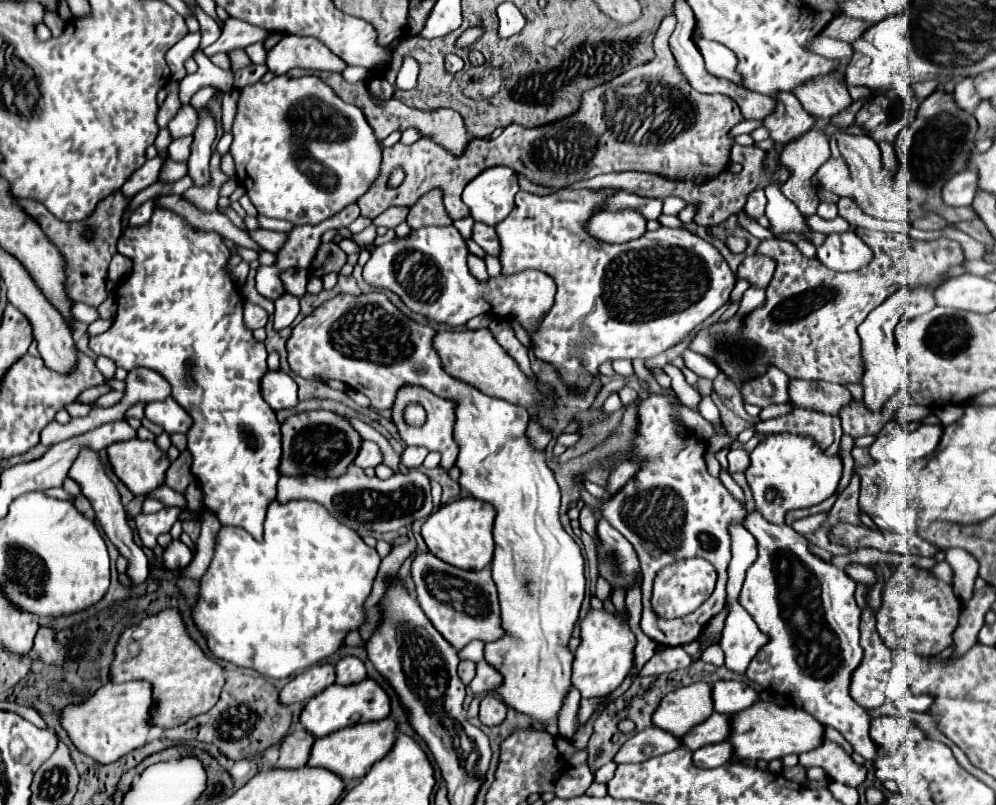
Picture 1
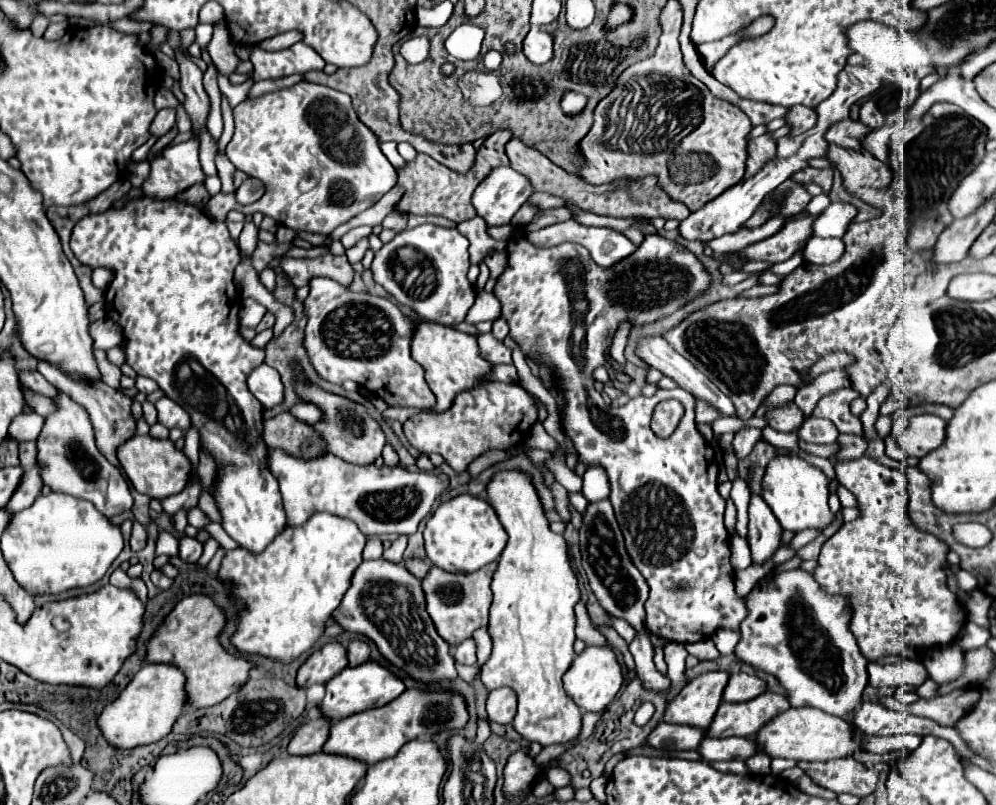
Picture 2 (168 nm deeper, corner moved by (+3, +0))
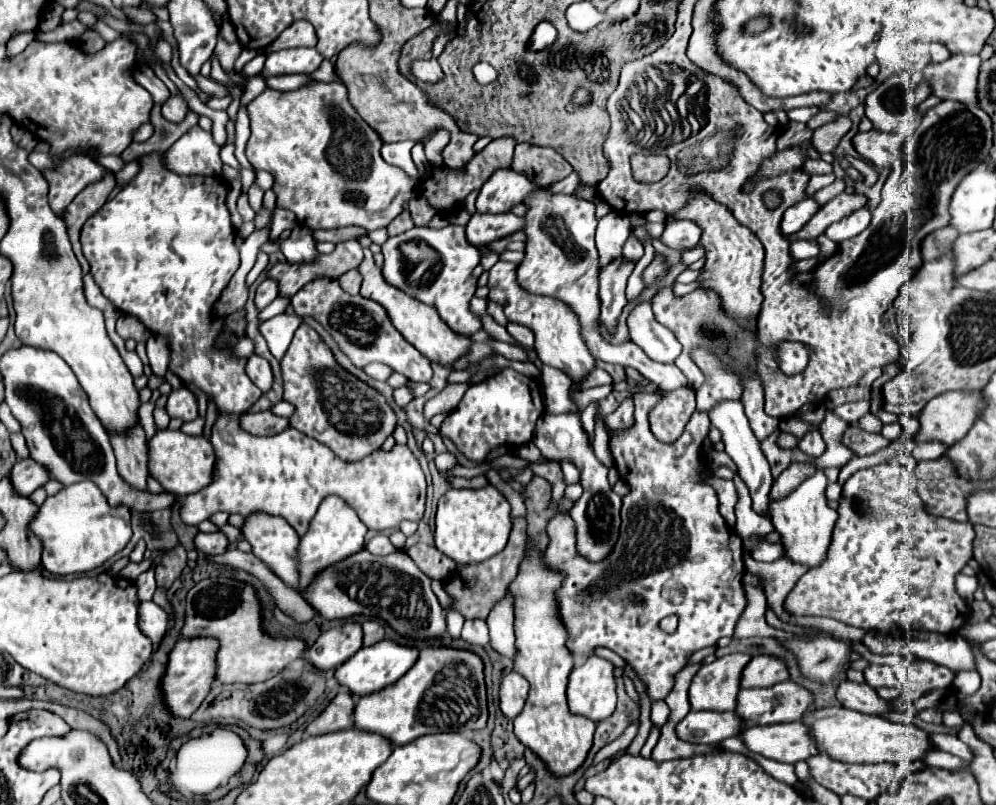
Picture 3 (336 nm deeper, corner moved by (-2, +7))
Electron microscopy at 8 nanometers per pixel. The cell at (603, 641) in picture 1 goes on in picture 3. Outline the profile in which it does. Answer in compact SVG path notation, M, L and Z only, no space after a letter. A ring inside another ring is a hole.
M589 656L581 666L573 668L567 684L567 704L571 714L601 722L615 710L615 678L613 664Z

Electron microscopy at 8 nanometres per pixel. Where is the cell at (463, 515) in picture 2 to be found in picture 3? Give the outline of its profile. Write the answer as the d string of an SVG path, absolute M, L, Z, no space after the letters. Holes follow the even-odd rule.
M497 488L447 490L437 506L435 548L457 564L477 564L499 554L511 532L511 506Z

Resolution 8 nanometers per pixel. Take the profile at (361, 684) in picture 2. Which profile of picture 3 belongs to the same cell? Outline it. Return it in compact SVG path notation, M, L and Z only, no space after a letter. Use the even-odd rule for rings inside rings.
M379 640L371 646L363 646L355 656L351 656L337 672L335 678L339 680L339 684L347 686L353 694L363 696L363 694L373 694L393 682L397 682L417 660L417 648L415 646L405 646L399 644L395 640Z

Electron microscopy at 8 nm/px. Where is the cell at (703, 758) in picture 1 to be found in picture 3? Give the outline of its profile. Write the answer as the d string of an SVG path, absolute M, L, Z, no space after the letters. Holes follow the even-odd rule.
M803 722L771 724L771 726L749 726L741 734L749 750L763 754L765 758L797 764L799 760L809 760L821 754L819 746L811 738L809 726Z

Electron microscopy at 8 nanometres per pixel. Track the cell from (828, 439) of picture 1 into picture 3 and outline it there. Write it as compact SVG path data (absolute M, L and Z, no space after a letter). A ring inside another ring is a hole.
M891 462L891 464L873 466L873 468L867 468L867 470L857 470L843 484L843 492L841 492L839 506L837 506L837 522L835 522L835 528L833 528L833 540L831 540L831 546L829 546L829 552L827 552L827 560L819 568L811 568L811 572L805 572L799 578L795 588L787 594L783 606L793 616L829 616L829 618L835 618L839 622L845 622L849 626L857 626L857 628L863 628L863 630L889 632L893 626L901 626L901 628L939 632L939 634L949 634L949 630L957 632L959 626L963 626L969 620L969 606L955 590L955 576L973 558L973 552L971 552L973 538L975 538L975 532L973 532L973 526L969 522L957 522L957 520L949 520L949 518L939 518L939 516L933 516L933 514L929 514L925 510L925 504L917 494L917 478L915 478L915 474L911 474L901 464Z

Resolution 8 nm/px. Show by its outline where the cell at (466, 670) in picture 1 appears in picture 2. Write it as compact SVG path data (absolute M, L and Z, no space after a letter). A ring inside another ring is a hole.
M466 639L462 645L458 645L454 651L454 659L456 659L456 663L462 663L462 665L476 665L474 639Z

